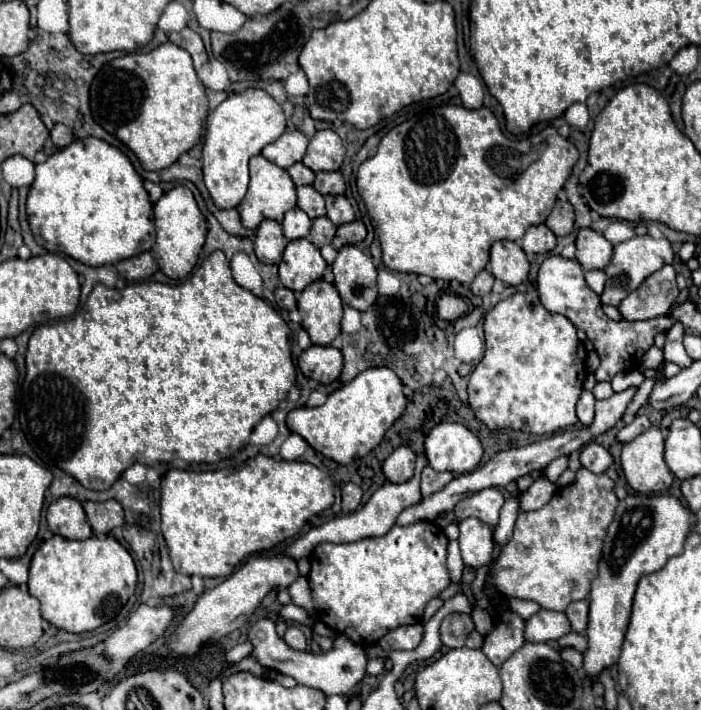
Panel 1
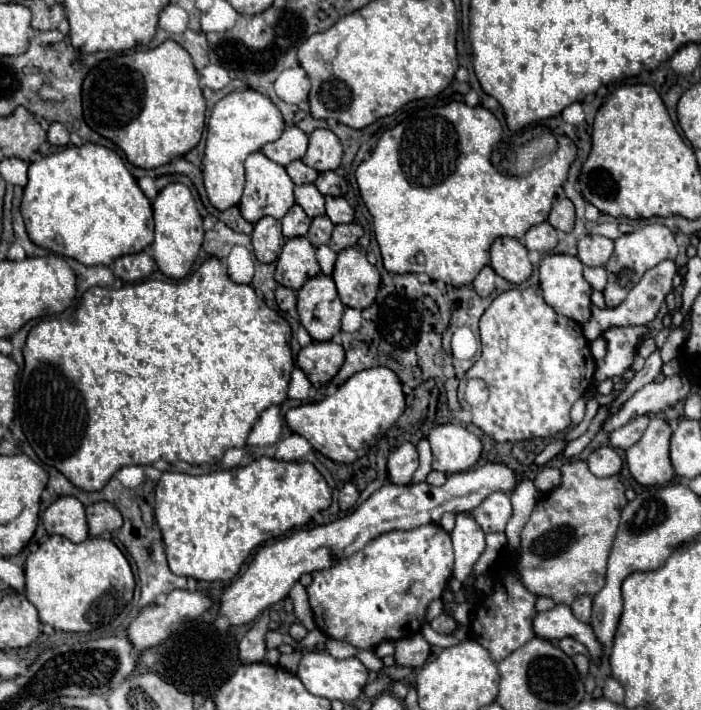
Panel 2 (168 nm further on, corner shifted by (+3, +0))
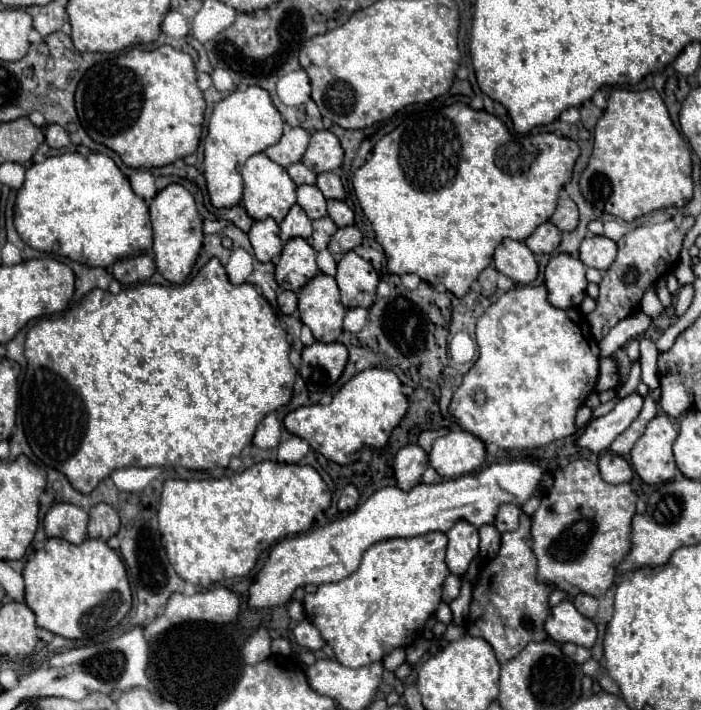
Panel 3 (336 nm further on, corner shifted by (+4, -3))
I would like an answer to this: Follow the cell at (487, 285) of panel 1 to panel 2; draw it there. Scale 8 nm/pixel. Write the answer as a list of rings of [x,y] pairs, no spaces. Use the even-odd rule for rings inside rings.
[[[484,266],[484,268],[480,270],[480,274],[474,278],[472,288],[474,288],[480,296],[488,296],[488,294],[494,290],[494,278],[496,278],[494,270],[492,270],[490,266]]]

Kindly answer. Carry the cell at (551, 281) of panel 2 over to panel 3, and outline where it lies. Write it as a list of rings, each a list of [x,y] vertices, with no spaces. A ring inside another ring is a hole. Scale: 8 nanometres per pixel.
[[[555,255],[545,269],[545,285],[549,289],[549,303],[559,309],[569,309],[581,305],[585,297],[585,265],[567,255]]]

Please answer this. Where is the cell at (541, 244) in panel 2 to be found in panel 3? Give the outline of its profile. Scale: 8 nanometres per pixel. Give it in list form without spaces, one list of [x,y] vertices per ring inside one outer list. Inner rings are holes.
[[[547,221],[539,225],[525,243],[533,253],[553,253],[561,243],[561,231]]]

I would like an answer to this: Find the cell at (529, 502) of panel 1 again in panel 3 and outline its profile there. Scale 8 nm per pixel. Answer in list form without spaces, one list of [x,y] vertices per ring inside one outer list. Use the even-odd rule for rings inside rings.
[[[521,513],[519,529],[501,535],[501,549],[477,575],[473,583],[473,601],[467,623],[467,635],[483,637],[491,643],[497,661],[507,663],[513,659],[529,641],[545,641],[545,619],[551,613],[549,595],[553,585],[537,581],[537,557],[533,555],[531,519]]]

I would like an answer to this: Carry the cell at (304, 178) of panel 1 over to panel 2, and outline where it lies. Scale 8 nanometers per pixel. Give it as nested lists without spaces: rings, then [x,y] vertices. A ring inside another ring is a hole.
[[[300,160],[288,164],[288,166],[286,166],[286,172],[288,172],[288,176],[292,178],[294,184],[312,184],[312,182],[318,178],[318,172],[312,170],[312,168],[308,168],[308,166],[306,166],[304,162],[300,162]]]

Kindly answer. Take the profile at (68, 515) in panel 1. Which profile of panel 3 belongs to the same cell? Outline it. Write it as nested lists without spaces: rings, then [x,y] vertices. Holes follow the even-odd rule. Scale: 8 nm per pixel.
[[[71,503],[53,505],[45,515],[45,533],[47,537],[61,537],[69,543],[83,543],[87,539],[89,515]]]

